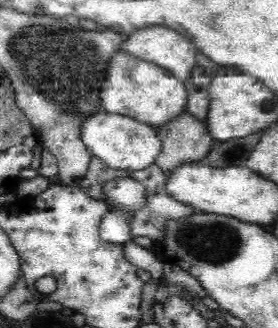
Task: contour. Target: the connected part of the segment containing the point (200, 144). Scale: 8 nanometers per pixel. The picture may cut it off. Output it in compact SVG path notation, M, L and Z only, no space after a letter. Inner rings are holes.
M186 109L154 127L154 130L161 141L155 162L164 171L186 159L205 160L205 154L213 146L205 121Z

